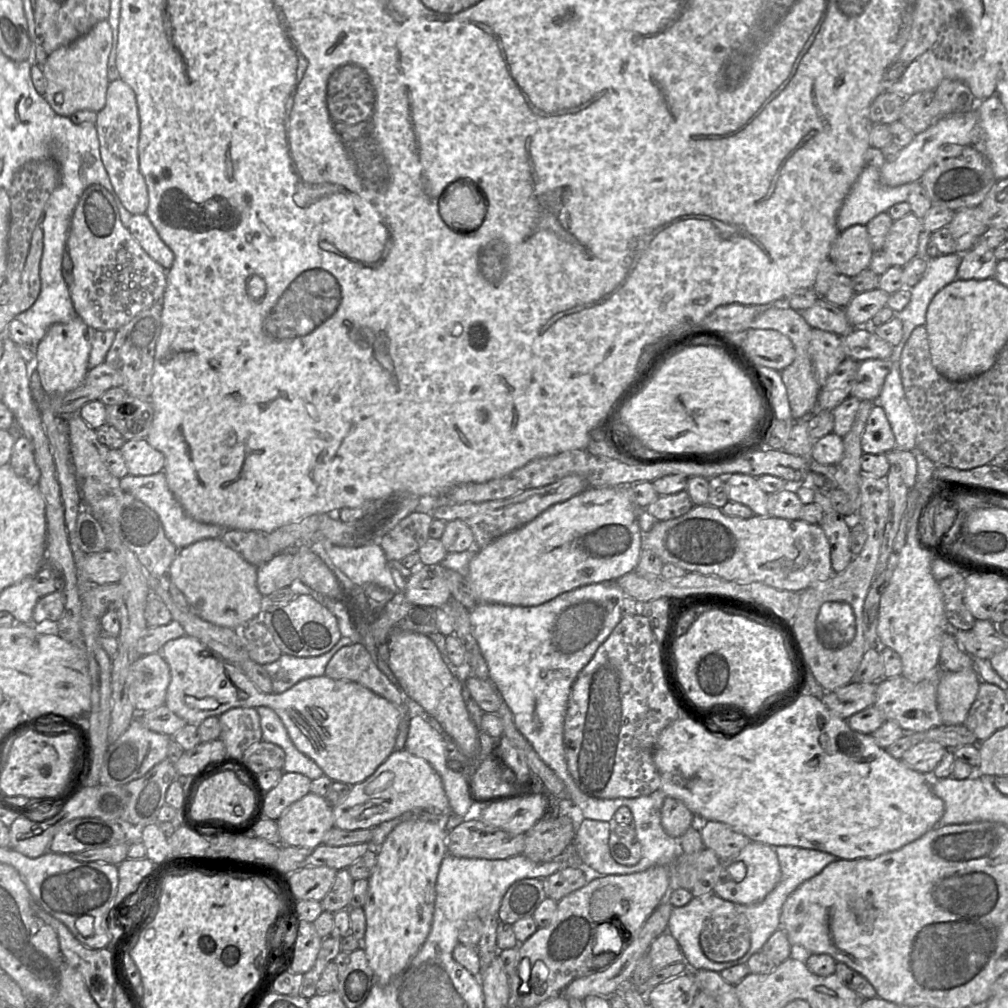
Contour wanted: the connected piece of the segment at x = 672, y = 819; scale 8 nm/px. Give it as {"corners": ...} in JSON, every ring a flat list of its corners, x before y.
{"corners":[[673,797,664,799,661,809,661,825,674,839,679,839,698,819,686,805]]}

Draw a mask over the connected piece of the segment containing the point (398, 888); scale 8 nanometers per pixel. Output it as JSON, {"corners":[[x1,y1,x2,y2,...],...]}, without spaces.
{"corners":[[412,818,397,825,377,849,377,863,368,879,363,907,366,933,362,942,375,984,389,984,409,965,430,933,437,877,447,854,447,835,442,822]]}

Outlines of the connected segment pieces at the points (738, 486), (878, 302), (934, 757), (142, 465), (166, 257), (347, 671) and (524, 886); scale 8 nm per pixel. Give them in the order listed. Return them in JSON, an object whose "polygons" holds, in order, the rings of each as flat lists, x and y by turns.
{"polygons":[[[733,473,725,477,725,483,729,501,746,505,754,515,769,516,769,495,759,487,756,477]],[[878,288,862,293,855,293,850,302,844,308,849,323,853,327,869,326,868,322,870,319,872,319,879,310,887,306,889,296,890,295,887,292]],[[921,741,908,749,900,761,909,768,931,777,946,752,947,749,937,742]],[[145,439,125,441,120,448,128,473,133,476,149,476,163,472,165,456]],[[146,214,132,215,129,232,142,249,166,271,174,262,174,254,162,241]],[[354,643,339,650,328,662,324,675,335,680,349,680,359,683,395,704,402,714,395,741,395,750,405,749,409,731,409,717,401,694,377,667,363,644]],[[526,878,516,881,503,897,498,913,499,922,512,925,532,917,546,897,544,879]]]}

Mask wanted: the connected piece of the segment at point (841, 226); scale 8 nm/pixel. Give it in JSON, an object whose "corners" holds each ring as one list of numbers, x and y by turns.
{"corners":[[866,166,853,184,838,213,836,221,838,230,841,232,856,224,866,226,870,220,880,213,887,212,893,205,907,202,914,183,911,182,896,187,887,186,881,182,880,168]]}

